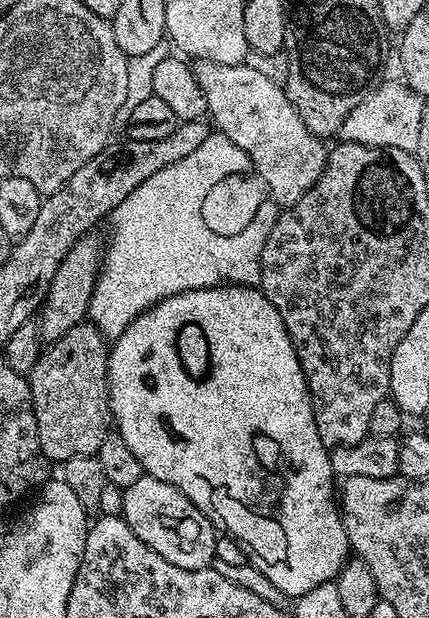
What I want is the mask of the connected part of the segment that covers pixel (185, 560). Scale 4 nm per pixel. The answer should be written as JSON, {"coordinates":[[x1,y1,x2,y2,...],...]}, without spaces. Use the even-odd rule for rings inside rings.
{"coordinates":[[147,475,138,479,138,483,130,483,130,487,124,490,124,521,166,563,174,563,174,567,183,569,206,569,216,556,216,538,218,530,178,487,170,483,162,483,162,479,154,479]]}

